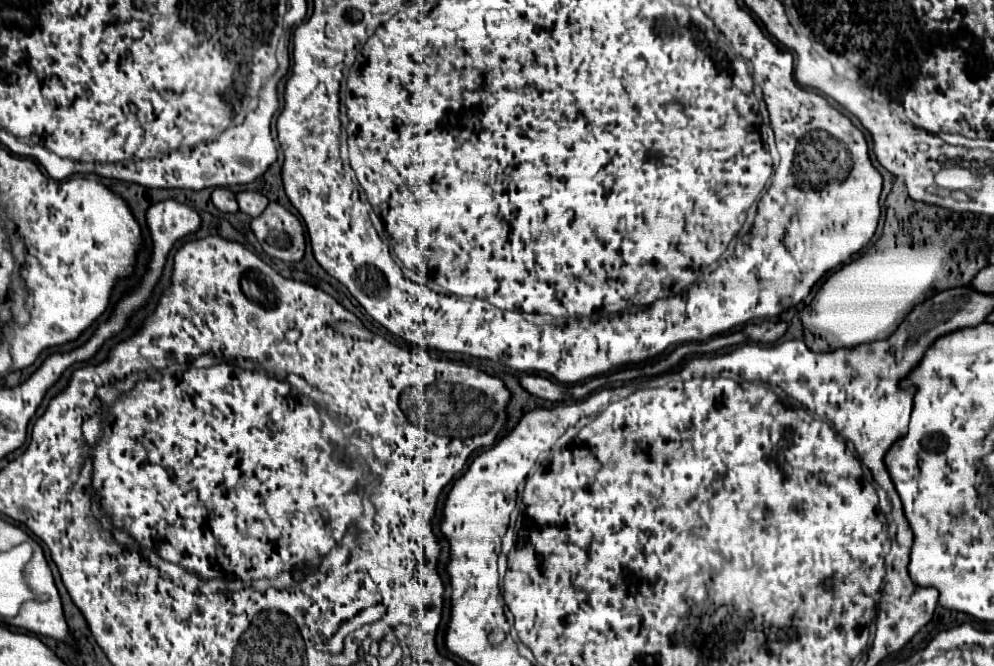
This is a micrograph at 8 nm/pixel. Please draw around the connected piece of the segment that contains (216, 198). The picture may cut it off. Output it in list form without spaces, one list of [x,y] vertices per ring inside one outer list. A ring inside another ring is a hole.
[[[216,188],[210,194],[210,200],[214,202],[214,206],[222,212],[238,212],[238,204],[236,204],[236,196],[226,190],[226,188]]]

